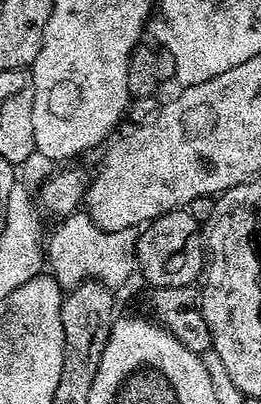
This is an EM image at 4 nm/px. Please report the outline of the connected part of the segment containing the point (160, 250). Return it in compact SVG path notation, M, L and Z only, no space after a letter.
M186 208L163 213L147 222L135 241L135 259L138 272L155 289L194 286L205 269L205 242L201 222L193 219Z

